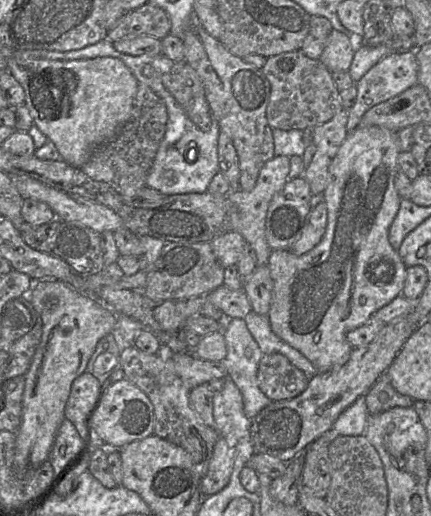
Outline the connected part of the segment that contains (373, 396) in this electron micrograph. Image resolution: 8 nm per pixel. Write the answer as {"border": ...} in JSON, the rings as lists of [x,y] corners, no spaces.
{"border":[[[386,372],[372,385],[364,396],[369,415],[375,415],[395,407],[413,407],[414,400],[397,392]]]}

